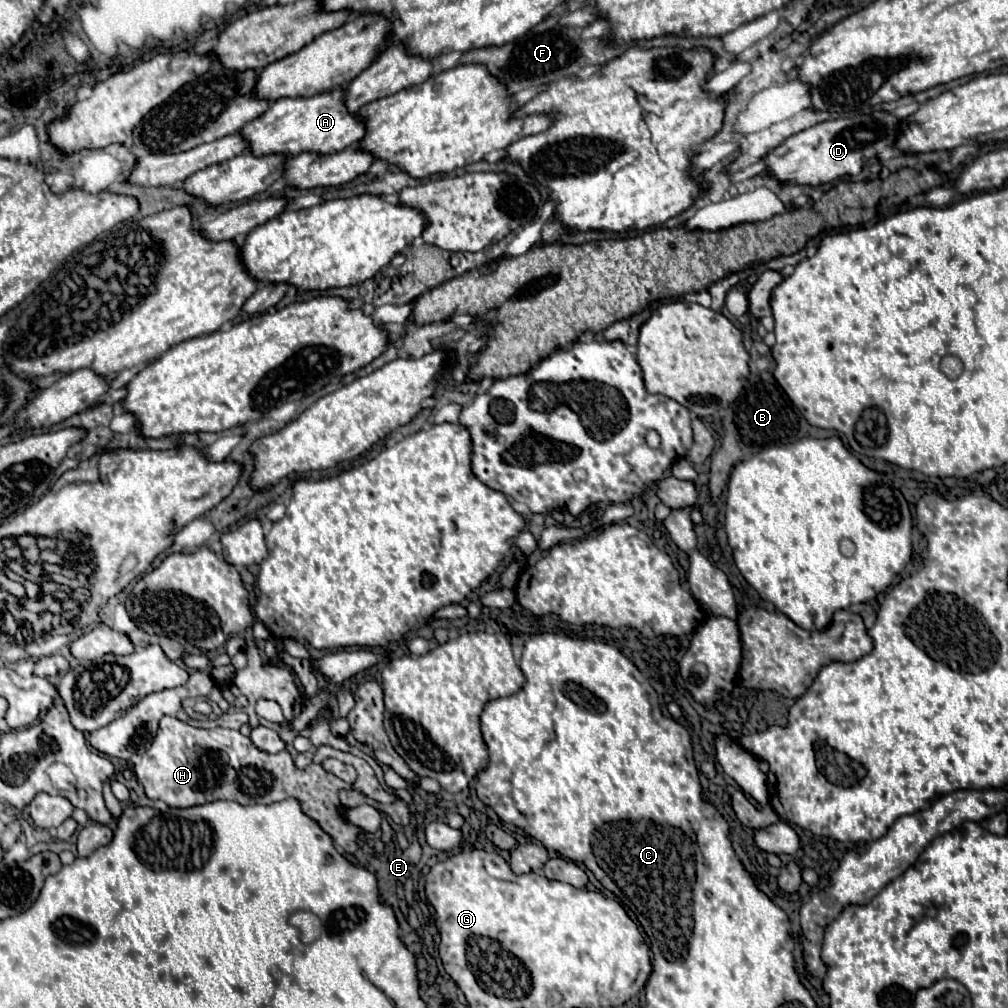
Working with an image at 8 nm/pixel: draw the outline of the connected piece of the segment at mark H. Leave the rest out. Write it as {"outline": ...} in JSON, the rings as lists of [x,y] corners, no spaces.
{"outline":[[[163,716],[151,748],[133,766],[133,772],[147,798],[163,800],[173,808],[189,808],[215,800],[271,804],[285,798],[297,798],[301,800],[307,816],[317,820],[319,826],[333,836],[337,850],[345,854],[355,854],[357,850],[357,836],[361,828],[343,816],[345,808],[339,802],[339,790],[343,790],[345,782],[323,768],[313,770],[311,764],[299,770],[287,750],[277,754],[263,752],[239,730],[219,726],[211,730],[195,728],[173,716]]]}

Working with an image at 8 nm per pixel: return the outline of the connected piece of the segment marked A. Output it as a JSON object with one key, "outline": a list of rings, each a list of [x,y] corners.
{"outline":[[[335,88],[311,98],[281,98],[271,102],[269,108],[245,124],[239,134],[247,142],[247,152],[253,156],[297,156],[301,152],[335,154],[349,146],[357,146],[365,134],[365,126],[347,112],[343,104],[343,92],[341,88]]]}

